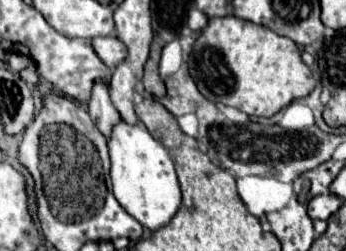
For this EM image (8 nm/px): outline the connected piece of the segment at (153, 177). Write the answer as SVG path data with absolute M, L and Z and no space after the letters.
M119 122L113 128L113 136L109 140L109 154L115 200L143 228L149 228L151 232L163 228L181 206L181 190L175 166L167 150L149 134L149 130L143 124L129 126L125 122Z

